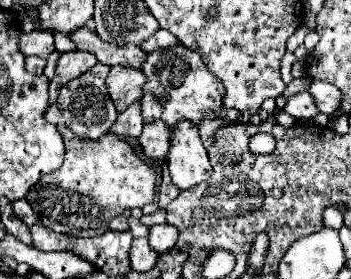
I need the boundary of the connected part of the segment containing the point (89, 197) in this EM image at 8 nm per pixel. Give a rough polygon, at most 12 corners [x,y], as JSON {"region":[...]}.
{"region":[[125,140],[79,142],[27,194],[45,228],[93,238],[153,202]]}

